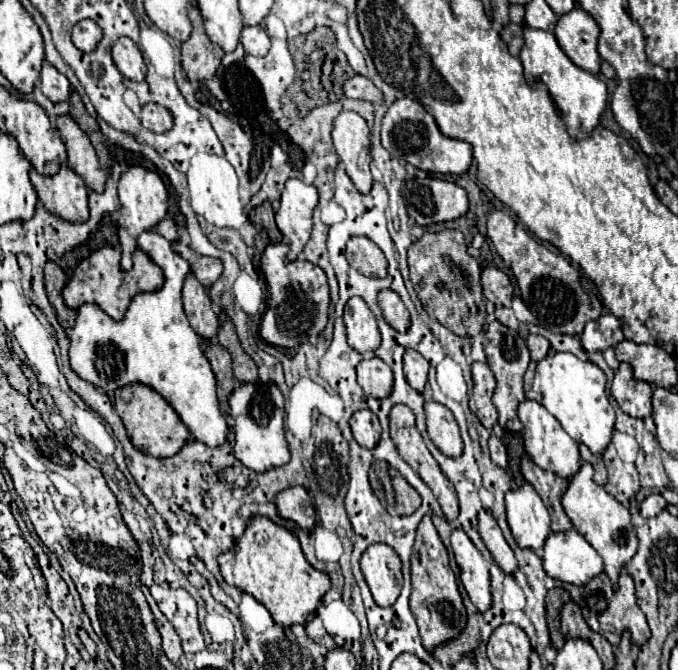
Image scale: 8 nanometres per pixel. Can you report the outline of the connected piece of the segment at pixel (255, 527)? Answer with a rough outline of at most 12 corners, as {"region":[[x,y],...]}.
{"region":[[264,515],[218,555],[224,579],[282,627],[330,589],[298,537]]}

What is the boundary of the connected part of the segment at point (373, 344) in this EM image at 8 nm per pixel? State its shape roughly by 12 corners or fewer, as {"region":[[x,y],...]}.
{"region":[[360,297],[344,307],[348,345],[358,353],[380,347],[376,317]]}

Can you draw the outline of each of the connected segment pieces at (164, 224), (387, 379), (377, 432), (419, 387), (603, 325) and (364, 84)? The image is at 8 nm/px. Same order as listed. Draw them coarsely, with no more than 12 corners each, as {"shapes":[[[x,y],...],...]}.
{"shapes":[[[162,219],[154,227],[168,241],[176,241],[176,225],[172,219]],[[378,357],[360,361],[358,385],[374,399],[392,393],[392,369]],[[356,411],[350,427],[358,445],[374,449],[380,441],[378,417]],[[418,351],[404,353],[404,375],[414,391],[424,393],[428,361]],[[612,313],[586,323],[586,351],[624,341],[622,321]],[[354,75],[344,83],[344,95],[370,103],[384,101],[368,77]]]}

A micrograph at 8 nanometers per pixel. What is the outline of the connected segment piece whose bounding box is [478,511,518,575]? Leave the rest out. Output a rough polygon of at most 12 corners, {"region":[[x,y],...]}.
{"region":[[480,511],[480,537],[496,565],[512,575],[518,569],[490,511]]}

